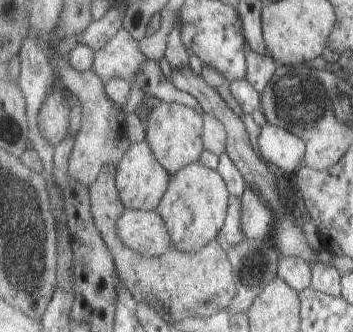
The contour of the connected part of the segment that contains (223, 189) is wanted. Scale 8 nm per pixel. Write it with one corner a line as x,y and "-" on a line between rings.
201,160
173,175
170,190
158,211
170,227
174,247
197,253
218,239
229,220
233,196
229,182
219,169
210,168

